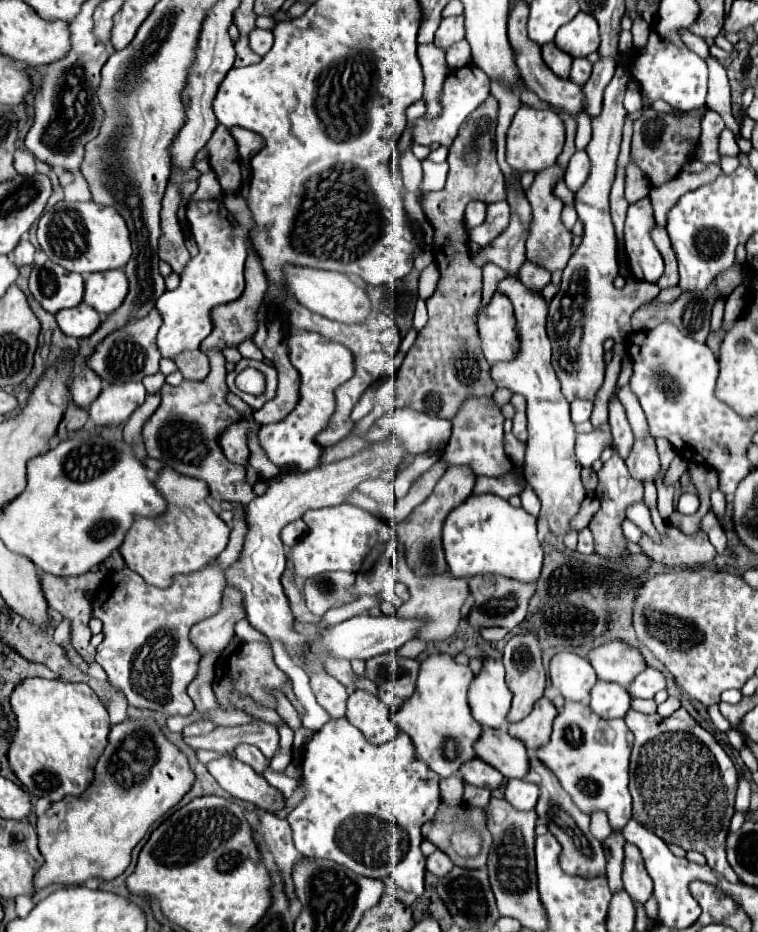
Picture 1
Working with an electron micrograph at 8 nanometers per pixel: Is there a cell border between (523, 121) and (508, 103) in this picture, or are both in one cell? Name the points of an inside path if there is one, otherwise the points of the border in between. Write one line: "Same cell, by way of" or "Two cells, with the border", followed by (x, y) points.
Two cells, with the border (515, 171), (506, 162), (506, 134), (516, 112), (522, 104)

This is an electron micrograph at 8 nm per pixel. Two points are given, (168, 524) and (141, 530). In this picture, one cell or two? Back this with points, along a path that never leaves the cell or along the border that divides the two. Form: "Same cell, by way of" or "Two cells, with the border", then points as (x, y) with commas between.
Same cell, by way of (154, 527)

